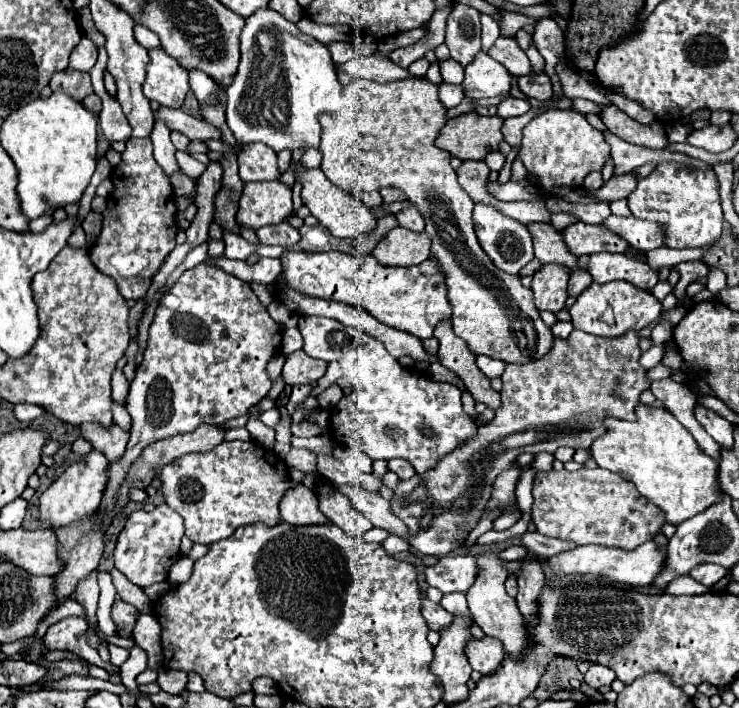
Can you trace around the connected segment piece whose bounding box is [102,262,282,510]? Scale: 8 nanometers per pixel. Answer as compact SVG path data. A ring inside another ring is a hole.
M208 262L200 264L196 270L186 270L182 278L160 298L154 322L150 326L150 338L144 352L144 360L136 370L130 384L130 394L126 400L126 410L132 416L132 432L128 440L126 454L120 462L112 462L108 470L108 486L102 498L102 510L110 510L116 500L116 492L126 478L128 468L140 456L140 452L156 442L176 434L192 432L200 424L222 424L230 418L246 414L254 404L258 404L270 390L272 380L266 374L266 364L274 354L280 352L282 330L270 318L268 310L258 302L256 294L248 282L226 274Z

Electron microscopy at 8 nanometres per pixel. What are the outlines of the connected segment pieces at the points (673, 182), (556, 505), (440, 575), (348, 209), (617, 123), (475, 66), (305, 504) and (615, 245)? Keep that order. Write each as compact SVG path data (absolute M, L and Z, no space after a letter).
M664 162L640 180L638 188L628 196L632 216L654 220L666 228L666 246L670 248L702 248L718 240L722 232L722 208L718 196L718 180L712 170L698 170L678 162Z
M604 468L538 472L532 496L532 522L536 524L536 530L544 536L572 540L576 544L592 542L634 550L642 542L652 540L664 524L662 512L652 502L646 502L634 484Z
M458 554L450 558L438 558L438 562L434 566L428 566L424 574L426 582L444 594L466 592L474 584L478 566L474 556Z
M300 162L296 164L296 178L302 182L302 202L308 206L310 214L324 226L332 236L336 238L358 238L362 234L368 234L376 228L376 218L374 214L352 194L346 190L336 188L320 168L314 170L304 170Z
M604 106L600 118L612 134L616 134L618 138L630 144L652 148L652 150L664 150L668 146L668 138L662 122L654 122L650 126L640 124L632 120L628 114L624 114L622 110L618 110L616 106Z
M480 52L476 60L466 66L466 78L462 82L468 98L494 98L508 94L512 88L510 72L494 58Z
M304 484L290 490L280 502L282 520L292 526L314 526L328 524L328 518L318 508L318 498L314 492L306 490Z
M576 222L572 226L568 226L564 232L564 242L568 244L570 252L576 256L582 254L596 254L596 252L622 252L626 254L626 250L630 250L630 244L622 238L618 238L618 234L614 234L612 230L606 230L606 226L602 224L584 224L584 222Z

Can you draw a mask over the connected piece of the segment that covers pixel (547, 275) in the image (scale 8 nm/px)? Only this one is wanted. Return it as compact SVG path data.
M544 264L542 270L538 270L532 278L530 290L534 292L534 304L538 310L548 312L560 312L566 308L566 284L568 284L568 272L564 266L556 264Z

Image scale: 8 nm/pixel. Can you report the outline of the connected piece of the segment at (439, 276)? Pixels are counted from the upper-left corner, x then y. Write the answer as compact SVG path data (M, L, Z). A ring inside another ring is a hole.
M288 252L280 260L284 266L284 280L294 290L324 300L354 304L372 314L376 320L382 320L382 324L394 326L420 340L432 338L434 328L442 320L452 320L452 306L446 296L448 290L444 274L434 258L406 268L382 266L370 254L356 258L344 252Z

